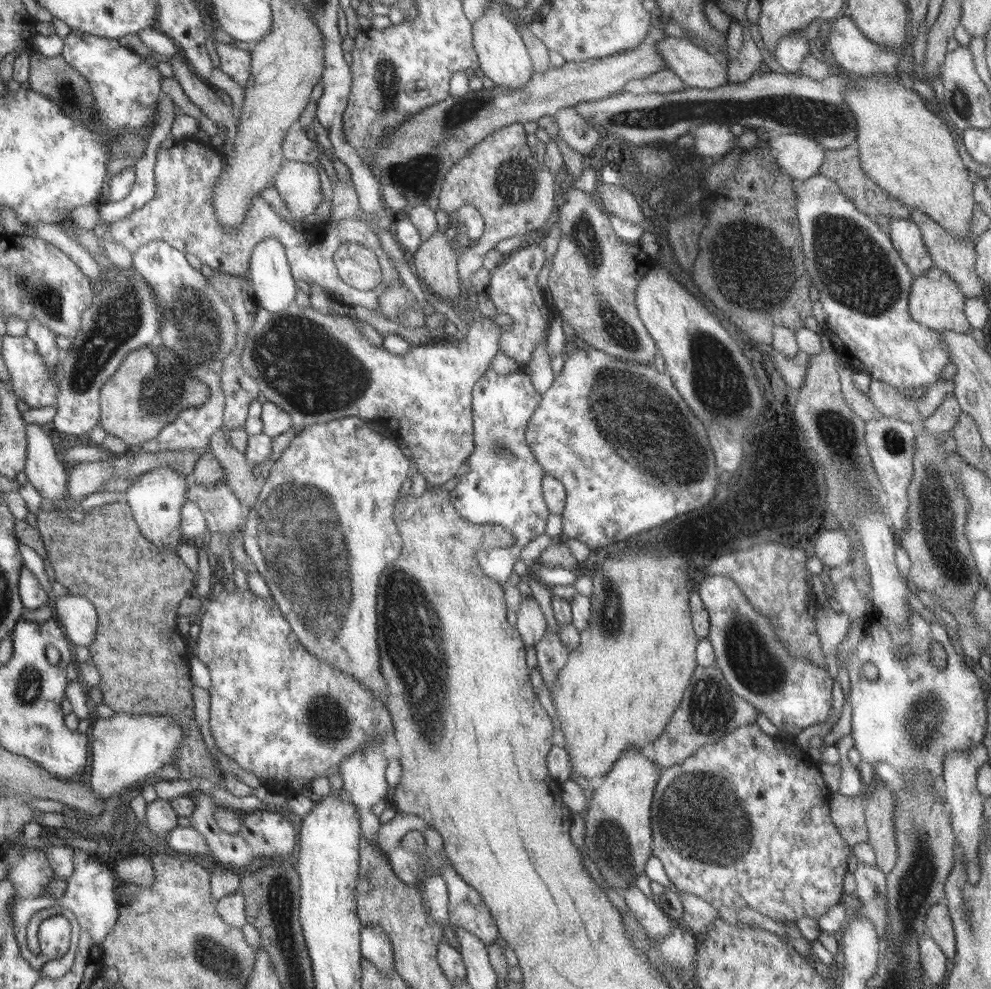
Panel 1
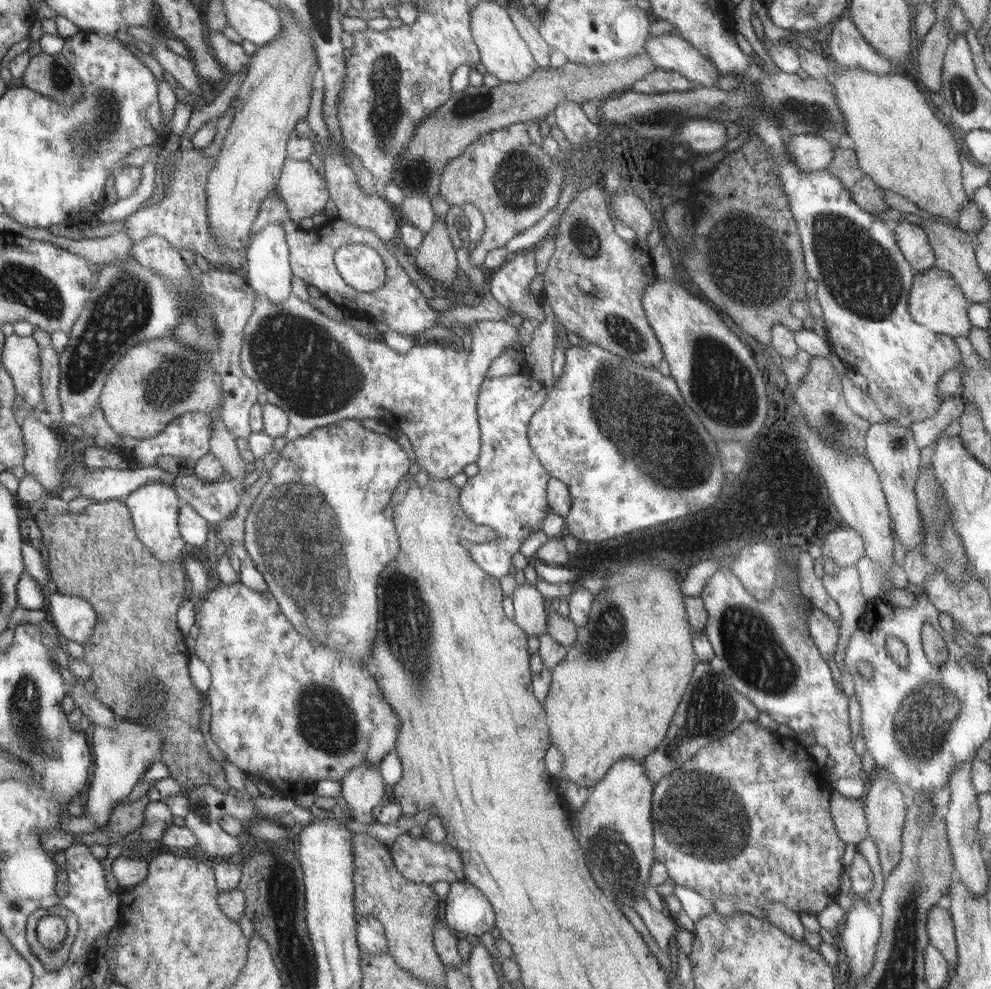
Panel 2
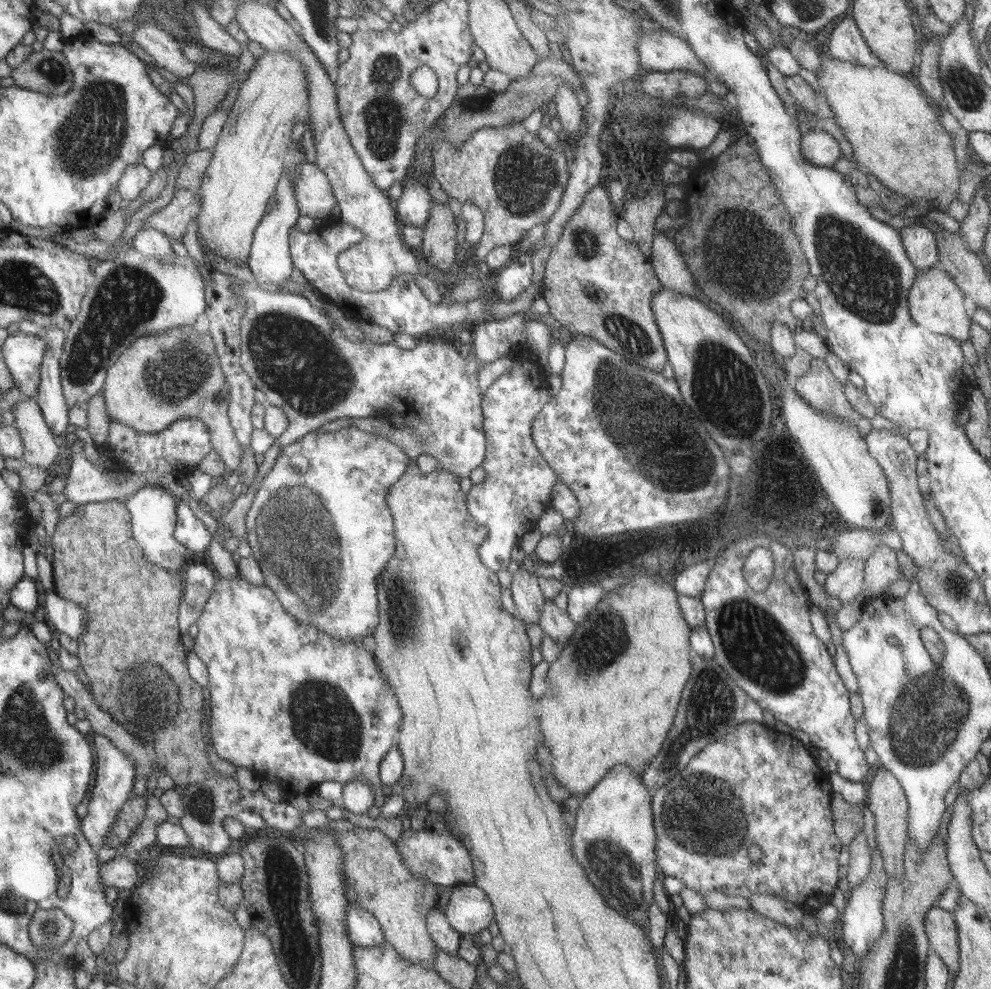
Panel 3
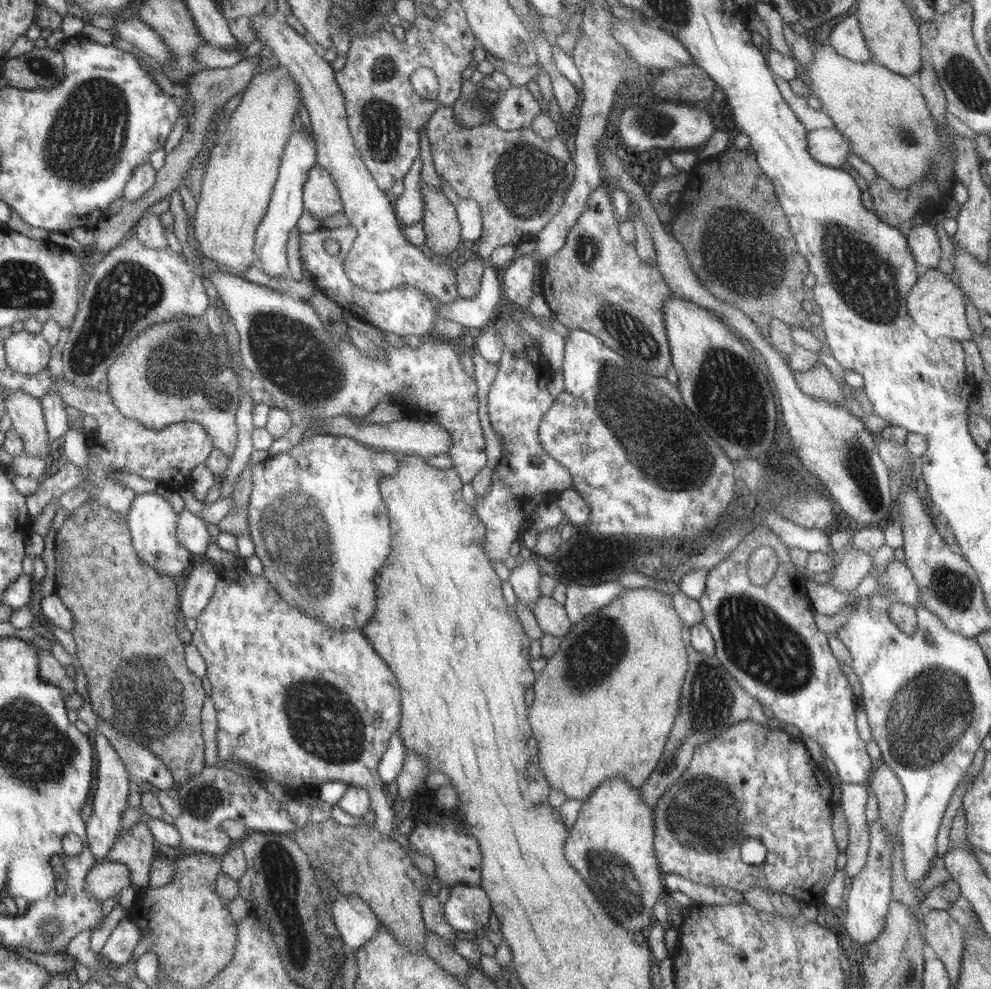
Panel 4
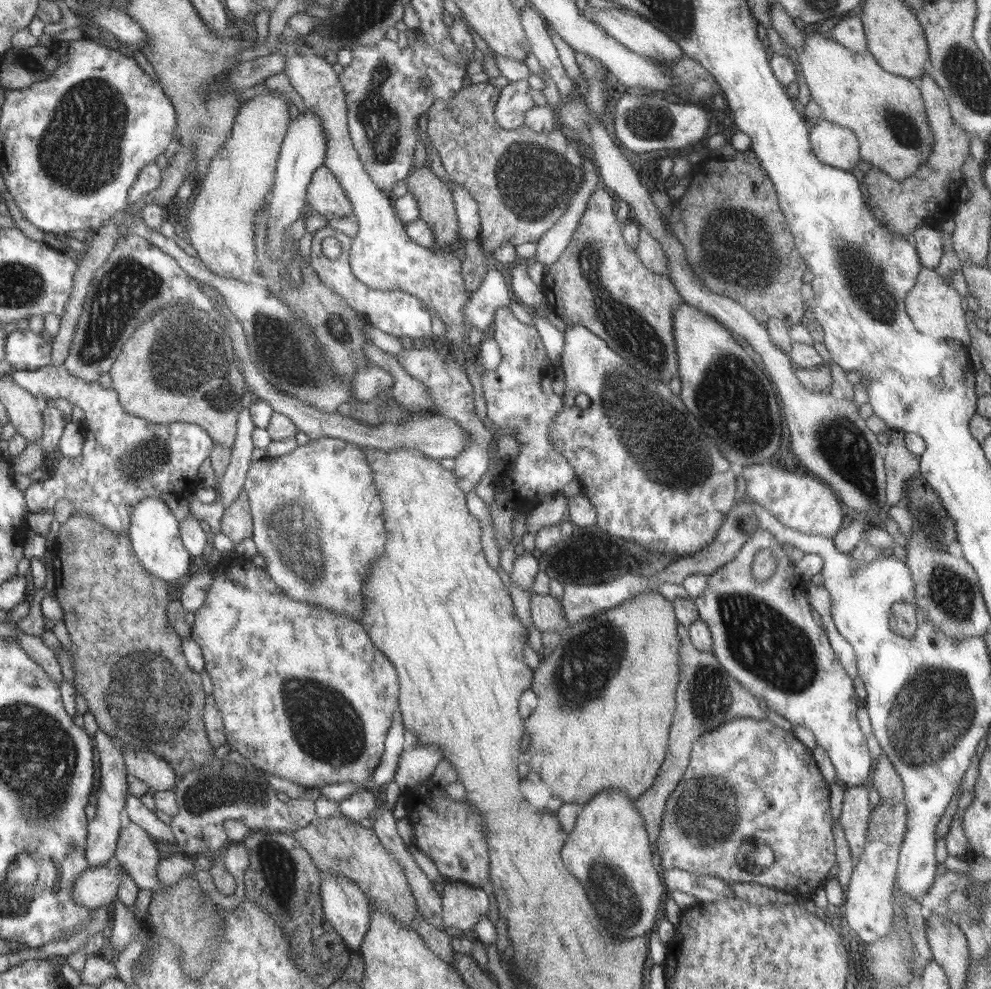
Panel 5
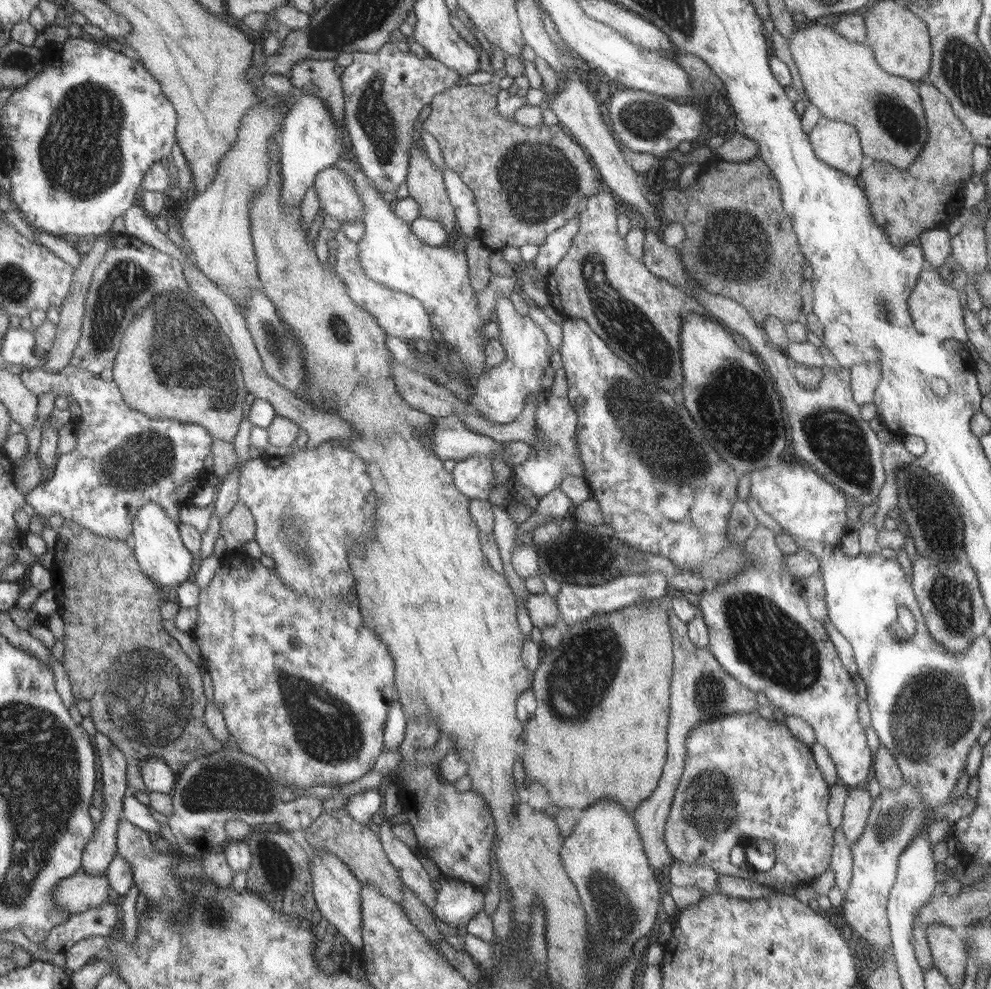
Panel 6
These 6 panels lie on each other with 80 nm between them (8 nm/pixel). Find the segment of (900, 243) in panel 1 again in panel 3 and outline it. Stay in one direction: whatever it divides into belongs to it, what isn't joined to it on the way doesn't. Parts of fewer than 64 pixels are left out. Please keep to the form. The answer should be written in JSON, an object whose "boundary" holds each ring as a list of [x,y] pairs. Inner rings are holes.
{"boundary":[[[908,221],[899,234],[907,257],[916,268],[925,270],[938,266],[938,247],[932,230]]]}

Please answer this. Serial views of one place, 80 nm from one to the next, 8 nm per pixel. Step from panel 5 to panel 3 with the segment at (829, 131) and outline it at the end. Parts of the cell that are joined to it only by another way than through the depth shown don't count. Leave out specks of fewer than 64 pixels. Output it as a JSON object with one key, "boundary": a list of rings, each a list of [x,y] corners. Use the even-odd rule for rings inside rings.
{"boundary":[[[808,130],[801,136],[802,156],[814,166],[831,168],[842,156],[839,143],[832,135],[822,130]]]}

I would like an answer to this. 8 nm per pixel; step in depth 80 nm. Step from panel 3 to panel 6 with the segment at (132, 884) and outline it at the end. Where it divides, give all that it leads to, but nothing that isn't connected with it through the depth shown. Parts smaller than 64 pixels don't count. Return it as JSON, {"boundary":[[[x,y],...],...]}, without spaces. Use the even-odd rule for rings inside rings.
{"boundary":[[[82,871],[61,880],[53,892],[53,898],[57,905],[72,914],[80,913],[109,902],[110,888],[111,884],[105,874],[95,875]]]}

